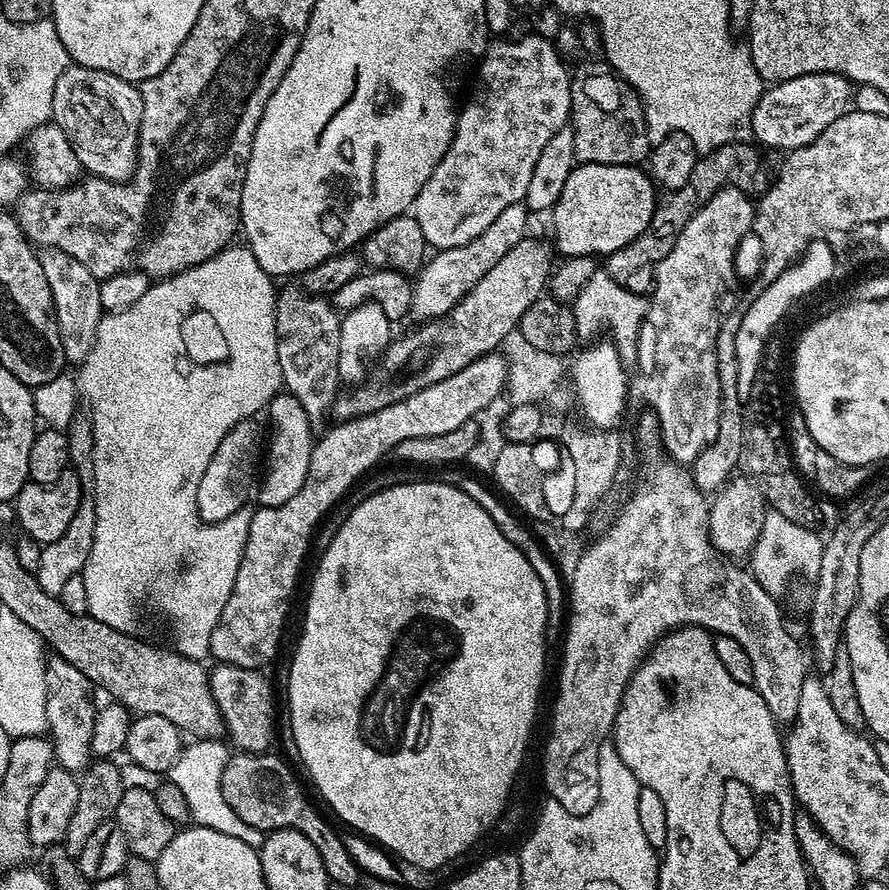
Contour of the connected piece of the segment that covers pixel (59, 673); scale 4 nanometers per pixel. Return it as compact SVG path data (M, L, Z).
M49 655L44 669L46 694L44 695L44 722L47 735L52 741L54 760L59 767L73 774L80 774L93 763L92 735L96 721L97 705L92 705L93 685L78 670L70 666L63 656Z

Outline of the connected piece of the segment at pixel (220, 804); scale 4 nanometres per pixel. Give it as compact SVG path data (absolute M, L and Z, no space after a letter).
M196 740L189 743L179 758L169 769L168 778L178 786L186 802L188 802L191 819L199 826L218 830L219 833L230 834L246 842L252 848L259 849L264 841L265 833L255 825L248 824L239 818L222 794L221 770L230 758L230 751L220 740Z

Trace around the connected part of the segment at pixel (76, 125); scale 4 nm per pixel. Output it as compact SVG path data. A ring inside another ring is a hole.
M72 62L62 70L61 77L54 85L51 119L68 136L77 153L108 156L125 139L124 168L110 172L113 180L124 182L135 176L139 160L139 139L133 132L139 129L141 116L139 87L118 74Z

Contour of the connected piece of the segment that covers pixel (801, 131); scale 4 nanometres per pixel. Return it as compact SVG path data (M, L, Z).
M839 72L806 74L773 83L756 103L754 119L751 121L752 128L756 131L755 143L760 146L765 144L768 148L784 148L783 150L806 146L814 142L814 138L818 138L818 134L822 134L830 122L849 111L853 96L853 81Z

